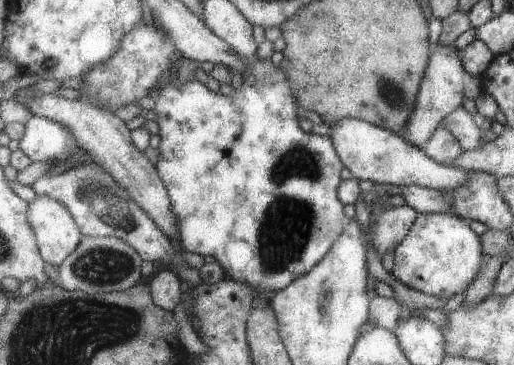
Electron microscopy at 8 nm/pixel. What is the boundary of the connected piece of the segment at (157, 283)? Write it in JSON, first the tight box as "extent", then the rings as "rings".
{"extent":[152,268,182,312],"rings":[[[170,268],[160,271],[152,279],[153,297],[162,308],[174,312],[182,304],[181,276]]]}

